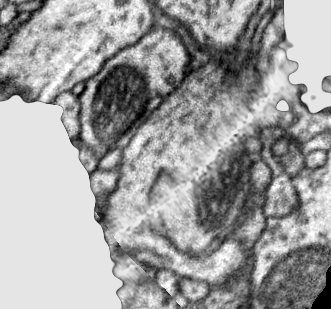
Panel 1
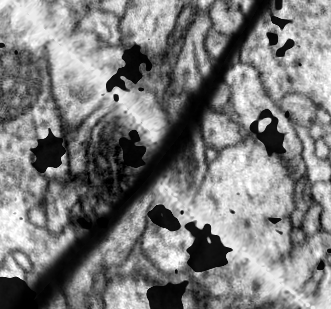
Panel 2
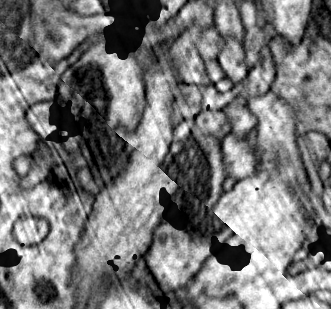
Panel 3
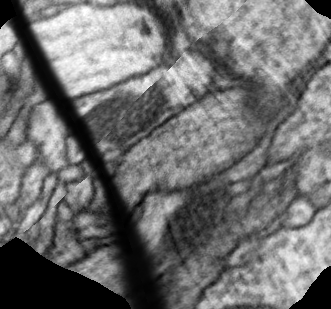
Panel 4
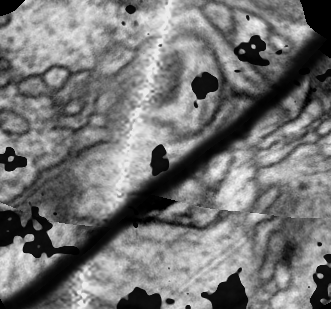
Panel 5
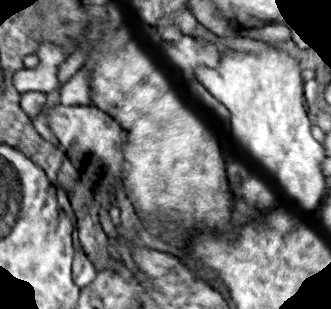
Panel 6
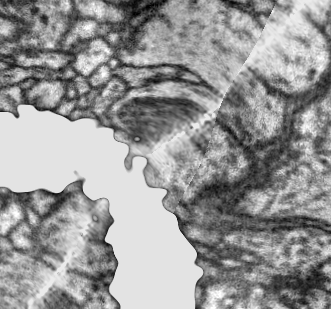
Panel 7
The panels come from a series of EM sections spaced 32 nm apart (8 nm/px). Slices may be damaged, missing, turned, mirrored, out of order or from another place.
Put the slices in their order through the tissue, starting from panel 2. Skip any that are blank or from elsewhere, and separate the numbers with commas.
2, 3, 1, 5, 4, 6, 7

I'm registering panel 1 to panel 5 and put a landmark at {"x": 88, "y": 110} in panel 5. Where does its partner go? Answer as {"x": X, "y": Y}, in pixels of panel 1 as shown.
{"x": 266, "y": 151}

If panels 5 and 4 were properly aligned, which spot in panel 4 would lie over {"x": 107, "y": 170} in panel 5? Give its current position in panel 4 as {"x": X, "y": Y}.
{"x": 228, "y": 137}

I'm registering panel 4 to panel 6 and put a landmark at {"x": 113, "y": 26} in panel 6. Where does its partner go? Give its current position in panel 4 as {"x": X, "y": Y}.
{"x": 102, "y": 230}

